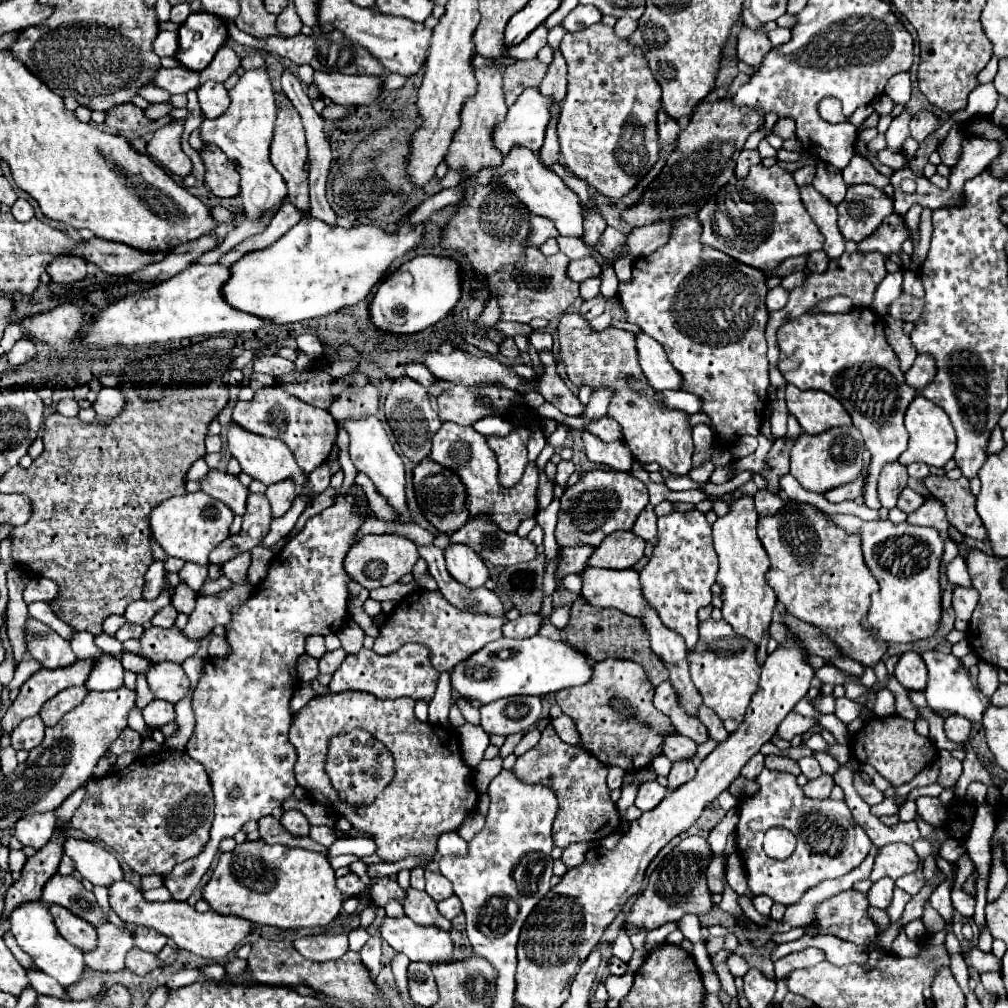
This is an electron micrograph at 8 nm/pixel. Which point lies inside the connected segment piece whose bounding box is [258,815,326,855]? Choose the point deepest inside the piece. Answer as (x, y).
(271, 831)

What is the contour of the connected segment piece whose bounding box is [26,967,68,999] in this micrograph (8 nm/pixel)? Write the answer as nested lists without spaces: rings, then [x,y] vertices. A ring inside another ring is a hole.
[[[28,969],[28,981],[30,985],[40,993],[40,995],[50,995],[50,997],[60,997],[60,999],[68,999],[64,993],[64,987],[60,987],[54,979],[50,979],[50,975],[42,973],[40,969]]]

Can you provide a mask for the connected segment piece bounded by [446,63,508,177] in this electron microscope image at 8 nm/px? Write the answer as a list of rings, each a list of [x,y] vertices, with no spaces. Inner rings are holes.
[[[494,63],[490,67],[476,69],[476,81],[478,89],[462,107],[460,113],[460,129],[454,133],[454,139],[446,153],[448,167],[466,167],[466,177],[476,173],[478,167],[486,165],[500,165],[502,153],[494,149],[494,125],[498,125],[506,117],[506,103],[504,103],[504,91],[502,91],[502,65]]]

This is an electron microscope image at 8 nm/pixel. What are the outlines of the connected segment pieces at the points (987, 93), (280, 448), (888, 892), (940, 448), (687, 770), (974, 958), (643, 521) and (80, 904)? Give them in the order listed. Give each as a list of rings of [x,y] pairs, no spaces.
[[[993,83],[976,87],[976,89],[968,95],[968,105],[966,105],[966,109],[954,113],[933,133],[933,136],[939,142],[945,138],[953,123],[966,122],[966,120],[978,114],[978,111],[983,114],[991,114],[997,105],[997,98],[998,92],[994,88]]]
[[[230,421],[230,425],[228,425],[228,449],[230,449],[232,457],[238,459],[242,471],[248,473],[252,479],[258,479],[264,485],[272,485],[276,481],[290,477],[296,481],[296,487],[302,491],[302,485],[306,481],[306,473],[298,467],[298,463],[294,461],[294,455],[290,453],[290,449],[282,441],[270,439],[264,435],[254,435],[254,433],[242,429],[240,425],[236,425],[234,421]]]
[[[884,877],[876,883],[872,883],[870,891],[868,891],[868,903],[872,907],[878,907],[878,909],[886,909],[892,901],[892,891],[894,891],[894,881],[890,877]]]
[[[918,395],[910,403],[910,407],[906,411],[906,429],[910,433],[910,443],[908,443],[908,449],[900,455],[898,463],[910,465],[914,461],[922,461],[926,465],[944,467],[946,461],[952,459],[952,455],[956,451],[956,435],[954,435],[954,429],[950,425],[950,419],[946,417],[946,413],[942,409],[938,409],[938,405],[930,403],[930,399]]]
[[[682,759],[682,761],[674,761],[672,763],[672,769],[670,769],[670,775],[668,775],[668,787],[674,789],[674,787],[680,787],[682,783],[690,781],[696,773],[696,767],[690,759]]]
[[[970,947],[968,949],[968,963],[972,969],[976,969],[978,973],[986,973],[986,971],[1000,971],[1000,959],[996,959],[994,953],[984,953],[978,947]]]
[[[648,503],[646,505],[646,509],[638,515],[638,519],[636,519],[636,523],[634,523],[634,527],[632,527],[632,531],[638,535],[638,537],[642,537],[644,541],[648,541],[648,543],[652,543],[654,545],[654,541],[658,539],[658,531],[656,531],[656,513],[654,513],[654,507]]]
[[[54,875],[48,879],[48,883],[42,889],[42,899],[48,905],[62,905],[74,915],[86,919],[88,923],[100,927],[102,921],[102,911],[96,903],[96,897],[92,891],[86,891],[84,885],[74,879],[72,875]]]

